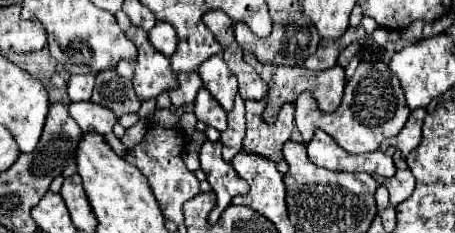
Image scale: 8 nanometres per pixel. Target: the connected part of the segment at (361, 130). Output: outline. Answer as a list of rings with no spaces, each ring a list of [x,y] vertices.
[[[360,61],[356,73],[346,83],[344,99],[334,113],[320,113],[312,93],[302,93],[296,99],[296,127],[304,141],[312,139],[314,129],[326,131],[342,149],[350,153],[370,153],[380,147],[388,137],[400,133],[410,117],[408,105],[404,105],[404,89],[396,81],[396,73],[388,69],[388,61]]]

